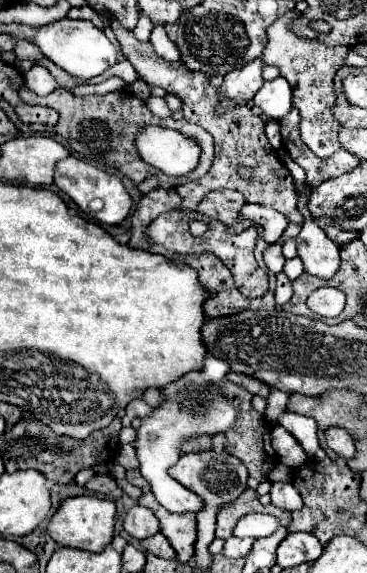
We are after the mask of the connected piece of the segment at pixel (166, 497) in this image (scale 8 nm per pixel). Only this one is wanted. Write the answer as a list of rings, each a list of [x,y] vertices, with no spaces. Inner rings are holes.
[[[208,357],[204,361],[202,371],[192,371],[162,389],[162,393],[166,395],[166,403],[162,403],[150,417],[146,417],[142,421],[142,427],[138,429],[138,439],[134,447],[140,459],[140,473],[150,483],[158,503],[170,513],[190,513],[190,511],[198,513],[204,509],[204,501],[196,493],[180,485],[176,479],[172,479],[166,471],[170,465],[178,461],[180,457],[178,447],[184,439],[192,439],[204,433],[216,435],[232,427],[236,419],[236,409],[232,407],[230,401],[226,401],[226,397],[218,393],[218,383],[228,371],[230,371],[228,363],[224,363],[218,357]]]

